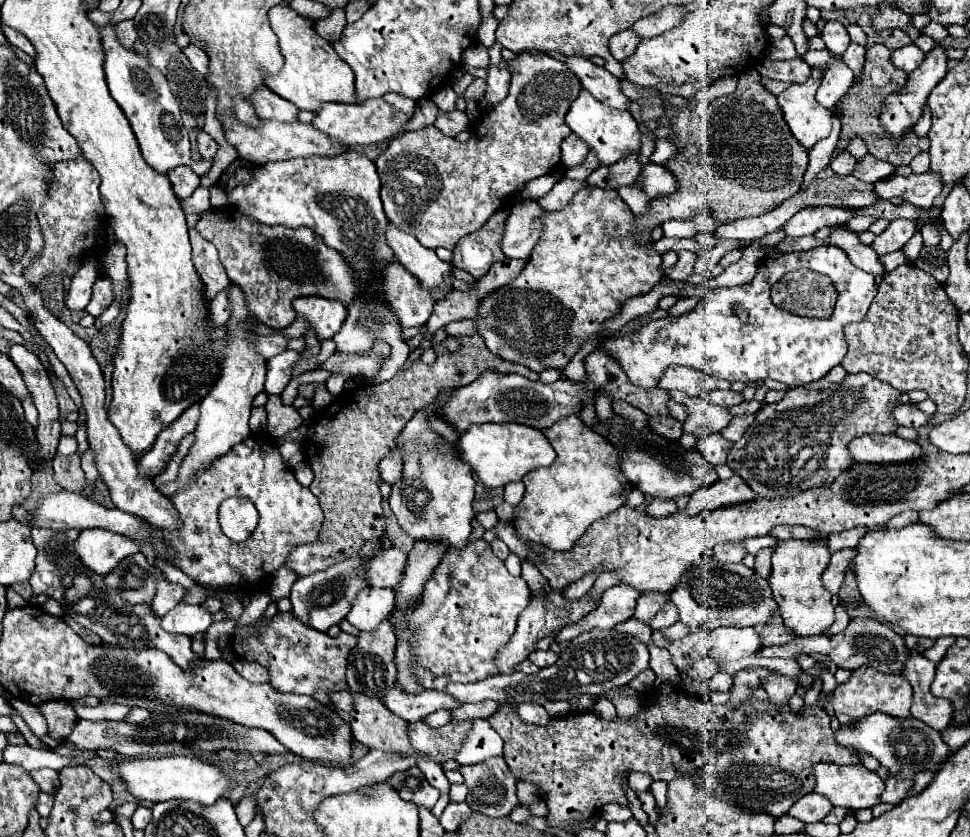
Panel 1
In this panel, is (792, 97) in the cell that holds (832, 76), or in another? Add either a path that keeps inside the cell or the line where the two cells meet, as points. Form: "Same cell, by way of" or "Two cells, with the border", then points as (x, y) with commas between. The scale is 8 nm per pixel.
Two cells, with the border (813, 68), (818, 68), (822, 71), (821, 85), (816, 91), (816, 101), (821, 106), (835, 111)

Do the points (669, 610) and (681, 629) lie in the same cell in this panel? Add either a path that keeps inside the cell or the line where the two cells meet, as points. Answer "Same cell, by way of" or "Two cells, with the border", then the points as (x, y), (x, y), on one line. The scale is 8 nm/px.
Two cells, with the border (661, 631), (662, 629), (670, 627), (679, 621)

